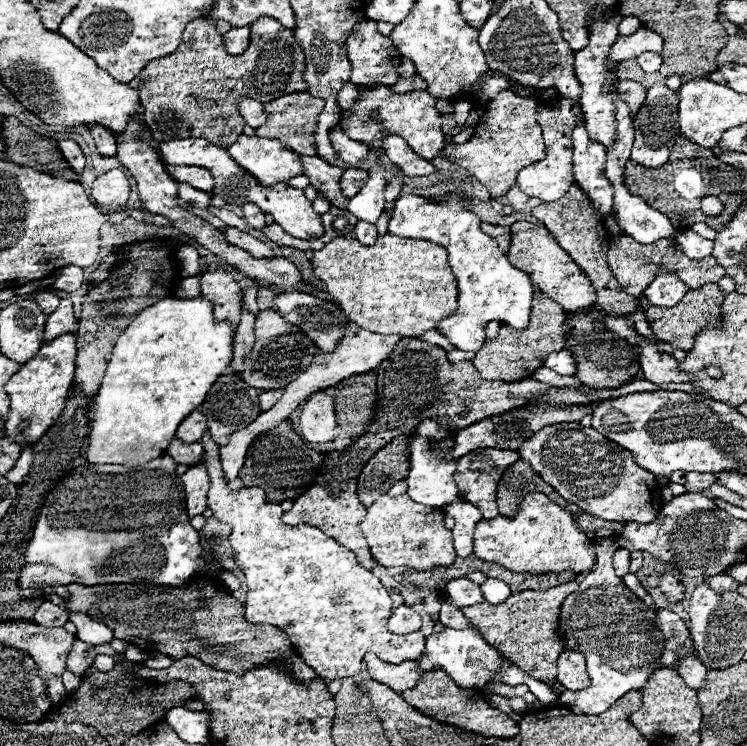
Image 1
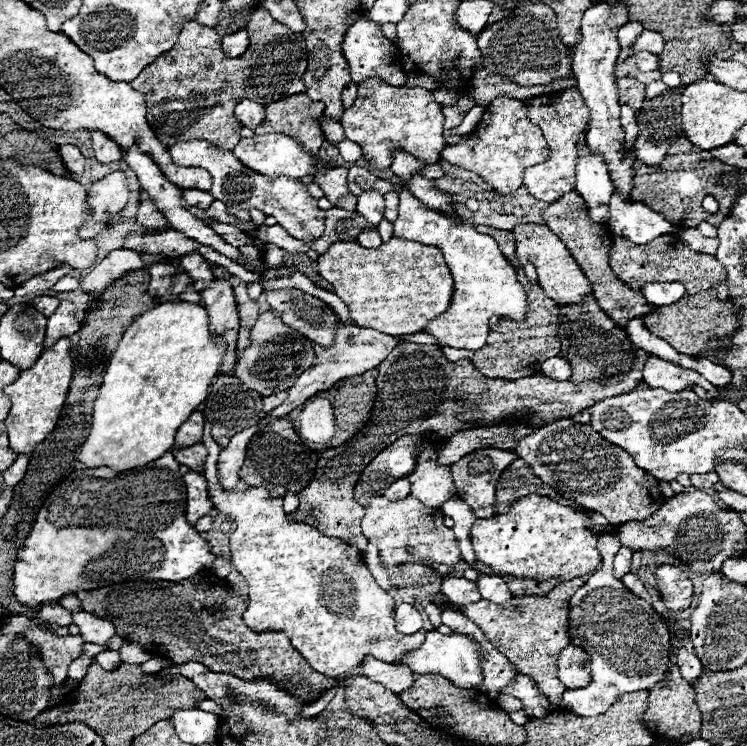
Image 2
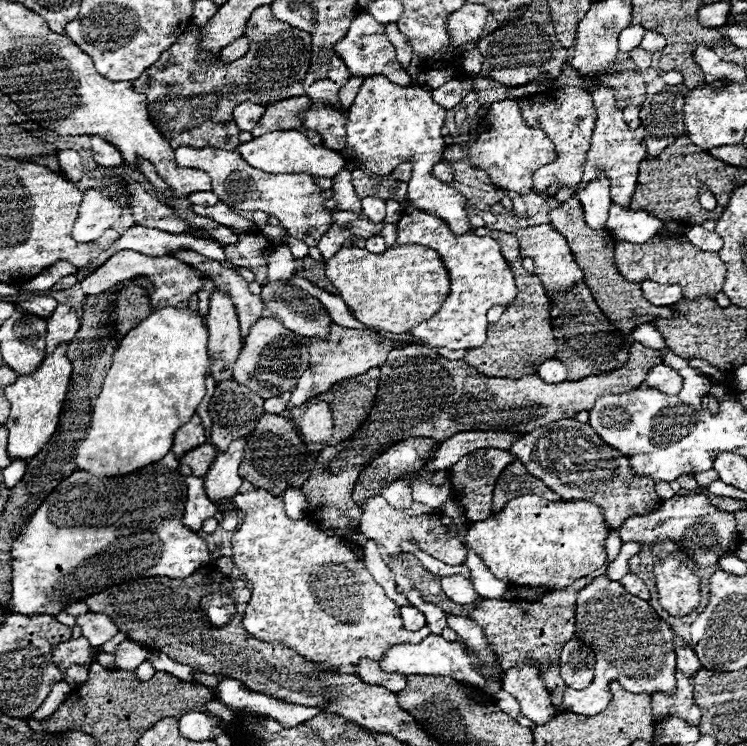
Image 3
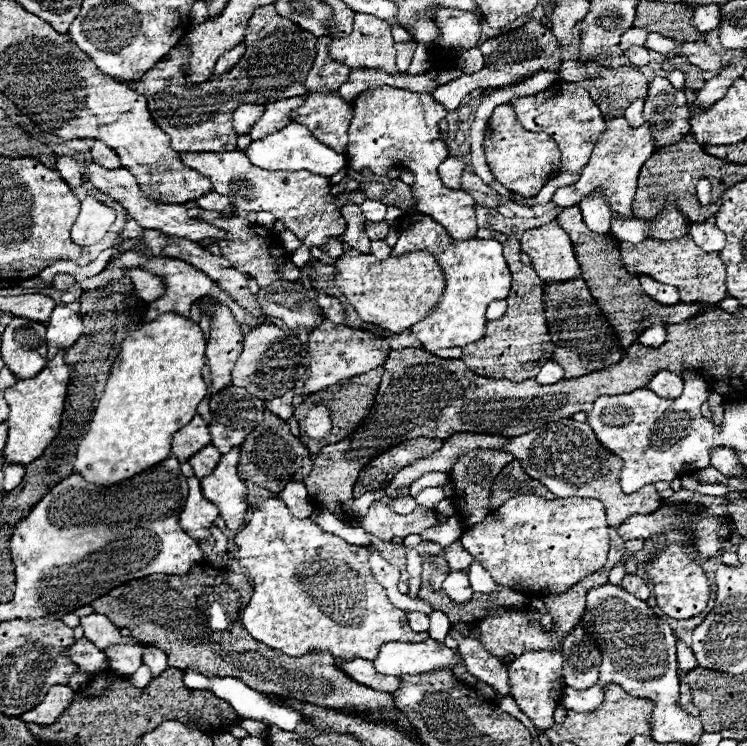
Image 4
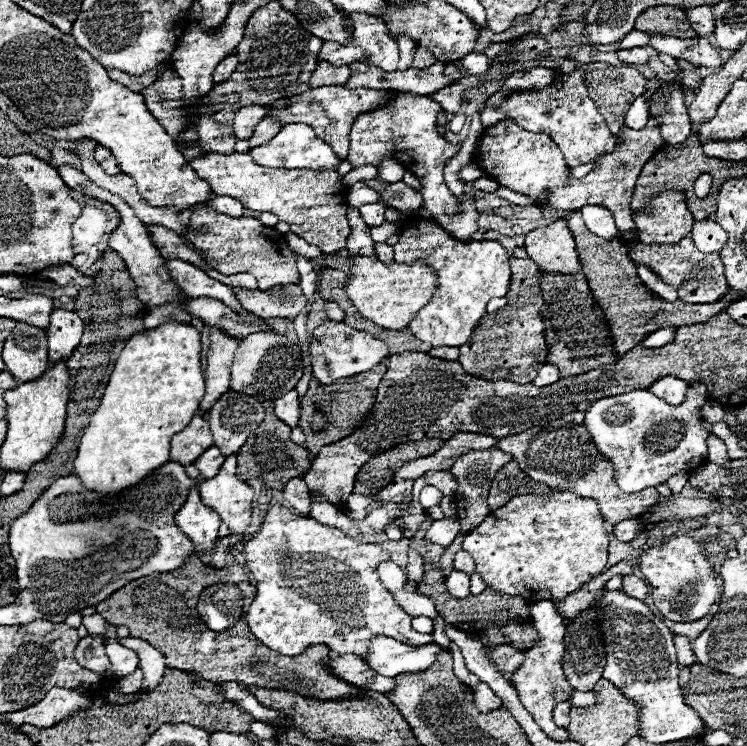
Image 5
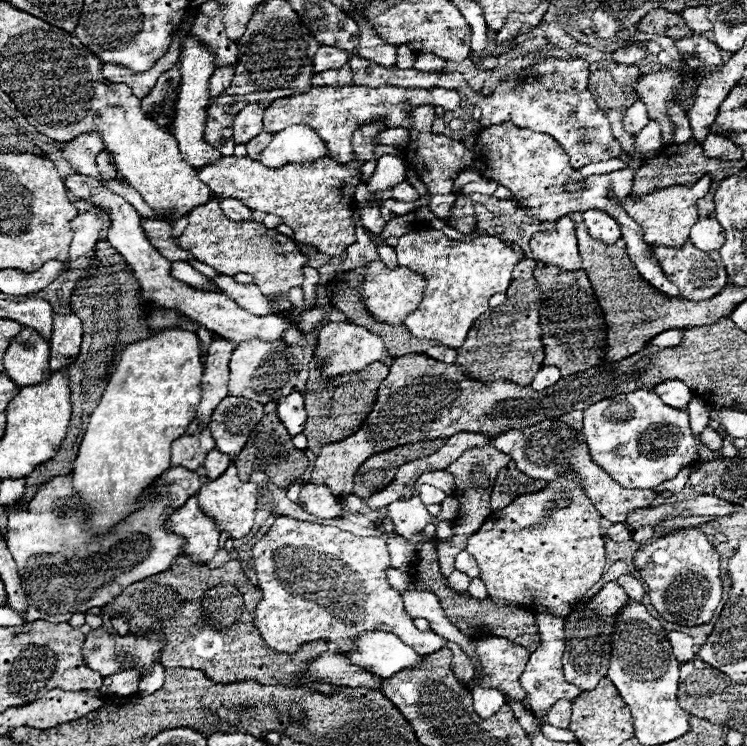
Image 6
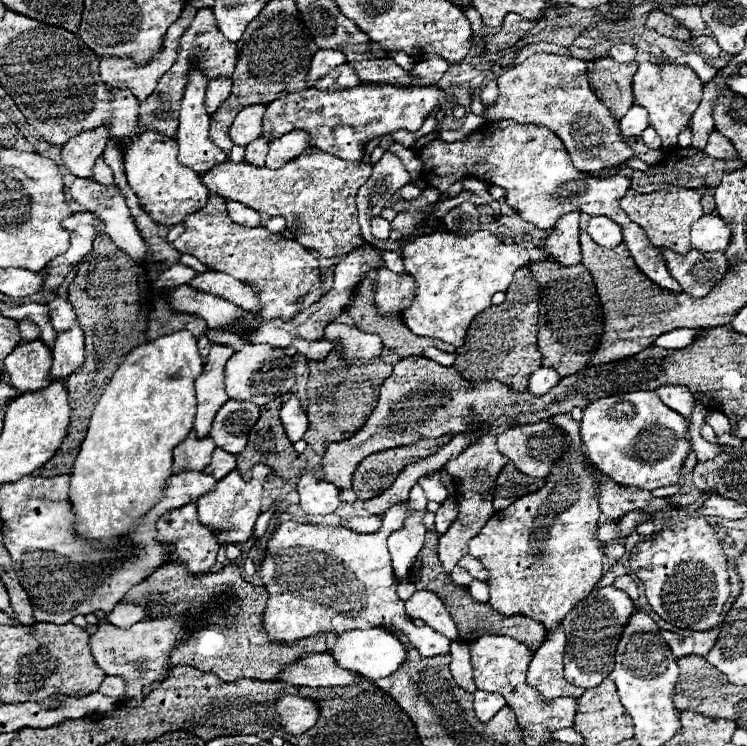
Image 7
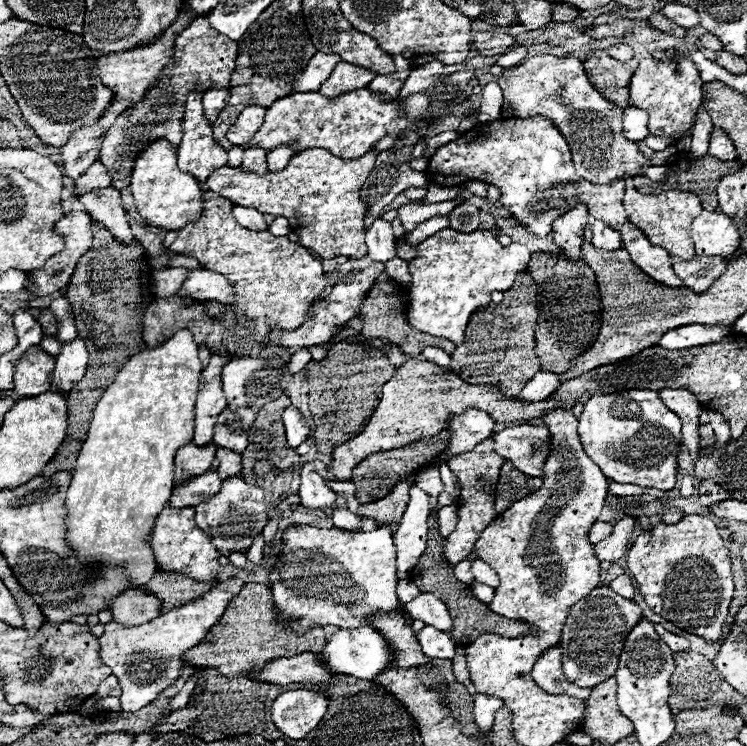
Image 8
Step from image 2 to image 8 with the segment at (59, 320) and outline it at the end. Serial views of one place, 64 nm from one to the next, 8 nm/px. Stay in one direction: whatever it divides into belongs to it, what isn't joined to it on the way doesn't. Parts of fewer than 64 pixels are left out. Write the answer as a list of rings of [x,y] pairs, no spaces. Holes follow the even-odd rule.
[[[76,338],[72,344],[64,344],[62,352],[56,358],[56,368],[52,374],[54,380],[50,390],[68,394],[72,386],[86,374],[86,366],[88,366],[88,352],[82,338]]]

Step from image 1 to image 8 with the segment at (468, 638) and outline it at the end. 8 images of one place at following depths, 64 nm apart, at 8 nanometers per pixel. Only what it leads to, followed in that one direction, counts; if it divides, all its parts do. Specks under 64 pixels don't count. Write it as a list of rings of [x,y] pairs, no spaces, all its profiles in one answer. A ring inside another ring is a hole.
[[[360,626],[360,628],[336,630],[324,644],[318,658],[322,658],[322,664],[326,664],[326,668],[336,674],[350,674],[360,680],[374,680],[382,670],[386,670],[392,658],[392,650],[376,630],[372,630],[370,626]]]

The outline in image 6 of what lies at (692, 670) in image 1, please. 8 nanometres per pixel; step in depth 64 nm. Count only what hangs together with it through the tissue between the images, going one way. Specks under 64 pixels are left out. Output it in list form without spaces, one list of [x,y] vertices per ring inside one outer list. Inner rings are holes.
[[[668,632],[666,638],[670,640],[672,644],[672,650],[674,650],[674,656],[678,658],[678,662],[688,662],[692,660],[696,654],[694,654],[694,644],[692,644],[692,638],[688,634],[682,634],[682,632]]]

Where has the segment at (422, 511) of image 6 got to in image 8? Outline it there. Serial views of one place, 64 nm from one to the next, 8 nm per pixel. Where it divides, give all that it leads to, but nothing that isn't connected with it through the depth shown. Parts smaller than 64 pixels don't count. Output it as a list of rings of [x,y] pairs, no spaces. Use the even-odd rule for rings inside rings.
[[[292,526],[284,532],[284,548],[278,562],[270,570],[270,588],[276,608],[284,612],[284,618],[292,620],[296,632],[306,632],[314,626],[354,628],[366,626],[368,616],[376,610],[392,612],[400,606],[396,598],[396,550],[392,544],[390,528],[378,528],[374,532],[348,532],[342,528],[318,530],[314,526]],[[426,626],[420,632],[418,642],[420,642],[424,654],[430,656],[430,658],[448,658],[448,660],[452,660],[456,656],[456,642],[452,640],[452,636],[448,632],[442,632],[438,628]]]

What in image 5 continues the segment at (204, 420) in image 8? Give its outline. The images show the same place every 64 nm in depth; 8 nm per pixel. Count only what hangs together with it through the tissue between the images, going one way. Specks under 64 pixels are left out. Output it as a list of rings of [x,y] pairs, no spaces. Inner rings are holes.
[[[220,328],[210,330],[210,350],[206,354],[206,394],[200,404],[200,414],[204,416],[214,402],[230,388],[230,362],[234,360],[234,350],[238,348],[236,338],[226,336]]]

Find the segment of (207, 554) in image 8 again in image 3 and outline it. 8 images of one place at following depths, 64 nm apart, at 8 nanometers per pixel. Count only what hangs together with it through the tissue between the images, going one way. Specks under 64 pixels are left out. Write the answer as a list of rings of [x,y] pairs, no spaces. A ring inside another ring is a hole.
[[[188,476],[186,484],[188,484],[188,500],[186,500],[186,510],[184,510],[182,522],[192,532],[202,532],[202,524],[208,518],[212,518],[218,512],[218,508],[216,508],[214,502],[210,502],[206,498],[204,480],[202,478]]]

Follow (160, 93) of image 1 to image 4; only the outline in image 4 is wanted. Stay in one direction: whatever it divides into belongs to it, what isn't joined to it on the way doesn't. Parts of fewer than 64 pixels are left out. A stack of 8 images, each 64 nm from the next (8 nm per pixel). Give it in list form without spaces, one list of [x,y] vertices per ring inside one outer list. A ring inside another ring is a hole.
[[[268,4],[254,10],[246,26],[244,44],[238,44],[234,50],[228,50],[216,62],[214,74],[220,78],[212,78],[200,86],[186,86],[184,84],[186,76],[180,64],[188,58],[188,52],[184,44],[178,44],[174,50],[170,50],[166,60],[160,60],[152,70],[148,70],[142,76],[136,92],[146,96],[154,122],[170,136],[174,150],[178,152],[192,152],[192,150],[194,152],[230,152],[236,148],[232,112],[240,104],[274,102],[278,98],[304,96],[308,92],[304,86],[304,80],[316,58],[316,40],[318,38],[314,34],[302,30],[292,20],[280,16],[274,4]]]

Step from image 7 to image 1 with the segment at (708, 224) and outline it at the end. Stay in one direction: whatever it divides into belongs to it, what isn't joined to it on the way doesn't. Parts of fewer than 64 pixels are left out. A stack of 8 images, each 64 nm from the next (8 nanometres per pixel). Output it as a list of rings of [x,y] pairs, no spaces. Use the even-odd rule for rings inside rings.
[[[686,230],[686,232],[680,232],[676,236],[678,244],[682,246],[684,254],[698,260],[698,258],[704,258],[704,256],[712,256],[712,250],[714,250],[714,242],[712,240],[706,240],[698,234],[694,234],[692,230]]]

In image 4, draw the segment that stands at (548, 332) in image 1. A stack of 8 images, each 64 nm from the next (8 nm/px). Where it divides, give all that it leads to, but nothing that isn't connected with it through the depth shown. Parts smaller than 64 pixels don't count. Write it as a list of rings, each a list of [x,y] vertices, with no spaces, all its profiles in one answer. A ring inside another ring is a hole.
[[[480,228],[476,238],[494,238],[504,246],[504,258],[512,272],[512,290],[508,294],[508,308],[506,312],[484,326],[484,338],[480,342],[472,342],[470,346],[462,348],[462,362],[476,374],[494,378],[494,380],[512,380],[524,382],[526,378],[536,378],[542,362],[548,362],[554,352],[554,342],[548,336],[548,326],[544,318],[544,282],[538,278],[532,264],[524,264],[520,260],[520,242],[514,236]]]

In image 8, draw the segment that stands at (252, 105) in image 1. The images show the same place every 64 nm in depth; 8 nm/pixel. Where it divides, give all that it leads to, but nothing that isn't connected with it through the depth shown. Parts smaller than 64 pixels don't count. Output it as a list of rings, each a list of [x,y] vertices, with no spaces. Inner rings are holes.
[[[248,106],[236,120],[234,126],[230,126],[226,138],[236,144],[236,146],[242,146],[246,144],[262,126],[264,122],[264,116],[266,116],[266,108],[262,106]]]

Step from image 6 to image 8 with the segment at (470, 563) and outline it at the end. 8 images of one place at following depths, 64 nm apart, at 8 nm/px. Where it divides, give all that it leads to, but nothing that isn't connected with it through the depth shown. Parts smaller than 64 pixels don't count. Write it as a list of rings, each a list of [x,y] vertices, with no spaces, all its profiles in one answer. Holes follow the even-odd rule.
[[[476,560],[472,564],[472,572],[474,572],[476,582],[482,582],[482,584],[488,584],[488,586],[494,586],[494,588],[500,584],[498,574],[486,562],[482,562],[482,560]]]

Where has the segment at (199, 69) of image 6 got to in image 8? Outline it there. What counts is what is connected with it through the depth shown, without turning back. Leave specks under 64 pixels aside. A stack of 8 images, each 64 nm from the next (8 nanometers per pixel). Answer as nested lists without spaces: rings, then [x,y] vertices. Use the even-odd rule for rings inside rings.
[[[194,90],[186,98],[184,136],[178,148],[178,168],[186,174],[192,174],[200,186],[204,186],[206,178],[218,170],[218,166],[224,166],[226,160],[228,152],[214,140],[212,128],[204,118],[202,94]]]

